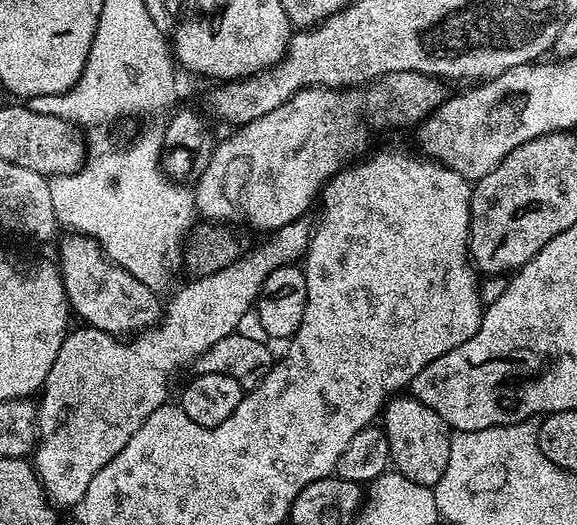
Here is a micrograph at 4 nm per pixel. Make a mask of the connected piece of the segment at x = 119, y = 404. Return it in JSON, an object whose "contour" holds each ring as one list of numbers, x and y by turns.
{"contour":[[306,219,294,220,266,237,264,244,244,251,237,262,225,266,225,270,217,270,217,274,200,276,192,279,171,301,166,301,165,311,158,324,138,333,134,338,124,342,118,336,110,336,105,330,97,330,90,326,79,326,79,329,68,331,61,342,61,350,57,350,57,359,53,361,53,370,49,370,49,378,45,378,41,389,43,401,37,404,37,443,33,453,33,467,43,483,43,491,52,505,60,509,82,505,85,490,89,490,89,482,121,450,125,442,141,430,145,418,153,414,163,404,168,403,167,391,171,388,171,379,178,368,194,365,195,360,213,342,221,342,221,338,236,335,241,318,256,307,259,292,265,286,265,280,273,270,290,264,298,265,306,257,307,248,311,244,312,225]]}

